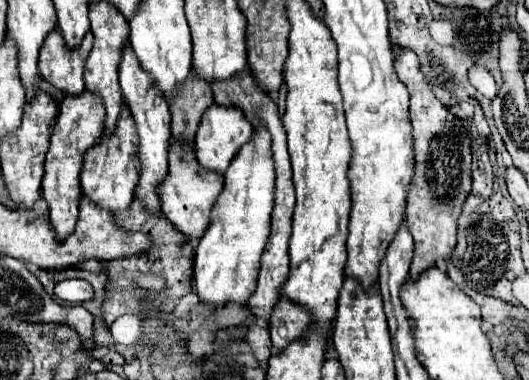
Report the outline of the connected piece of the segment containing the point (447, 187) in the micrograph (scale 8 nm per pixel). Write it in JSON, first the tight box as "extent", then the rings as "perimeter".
{"extent":[394,45,472,279],"perimeter":[[[394,45],[394,67],[402,83],[410,91],[410,123],[414,143],[414,177],[408,187],[406,223],[414,237],[414,261],[410,279],[418,279],[422,271],[438,267],[446,271],[446,259],[456,247],[456,221],[462,205],[472,191],[472,149],[464,121],[456,117],[432,91],[426,81],[418,55],[410,49]]]}

